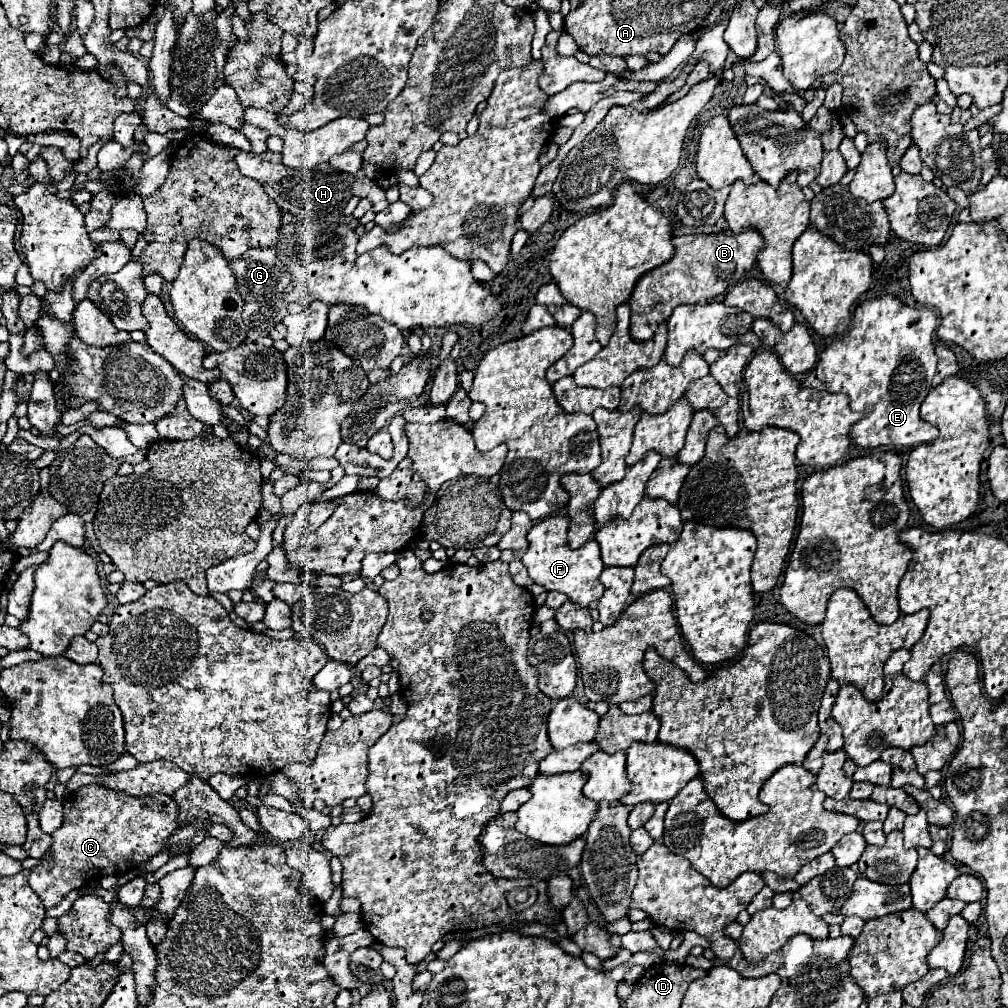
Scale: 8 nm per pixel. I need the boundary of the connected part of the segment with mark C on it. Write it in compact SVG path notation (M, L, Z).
M85 785L77 789L75 793L69 793L63 799L65 807L65 819L63 825L51 835L53 843L49 853L39 859L39 865L31 869L29 873L29 885L31 889L41 897L45 909L53 909L61 903L61 899L73 891L81 889L87 883L97 881L99 877L107 875L123 875L147 859L155 857L163 849L169 847L169 837L177 833L181 827L177 819L177 809L173 811L173 801L167 795L145 795L145 797L131 797L127 793L117 793L113 789L101 787L101 785Z

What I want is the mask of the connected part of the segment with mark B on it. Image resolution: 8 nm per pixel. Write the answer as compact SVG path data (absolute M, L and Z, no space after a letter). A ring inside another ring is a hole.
M729 229L709 235L681 235L671 239L675 255L639 277L631 299L631 337L635 341L647 341L655 333L657 325L667 321L677 305L685 303L707 303L717 295L729 293L737 283L743 281L745 271L749 271L757 259L757 251L763 247L763 237L757 229L743 229L741 233L731 233Z

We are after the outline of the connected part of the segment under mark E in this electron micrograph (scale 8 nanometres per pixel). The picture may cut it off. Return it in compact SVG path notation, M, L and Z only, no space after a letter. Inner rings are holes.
M871 297L857 305L857 309L853 311L853 327L843 337L837 337L821 353L815 369L807 373L801 385L819 391L849 395L853 411L863 411L867 405L873 405L873 411L851 427L851 439L859 447L879 447L879 445L917 447L919 443L931 443L939 433L937 427L929 425L919 417L919 405L931 391L931 379L935 375L935 365L937 365L937 355L933 351L935 327L937 327L937 317L929 307L921 307L921 305L913 307L897 297Z

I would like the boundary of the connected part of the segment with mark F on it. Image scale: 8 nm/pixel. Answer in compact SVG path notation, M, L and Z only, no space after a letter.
M551 515L547 519L541 519L535 523L527 535L529 549L521 557L523 565L529 571L529 577L543 585L547 591L561 591L571 601L575 601L581 607L589 607L589 603L601 599L603 585L599 583L599 575L605 569L601 555L599 555L599 543L595 539L589 539L579 549L571 549L567 545L567 527L569 527L567 515Z

